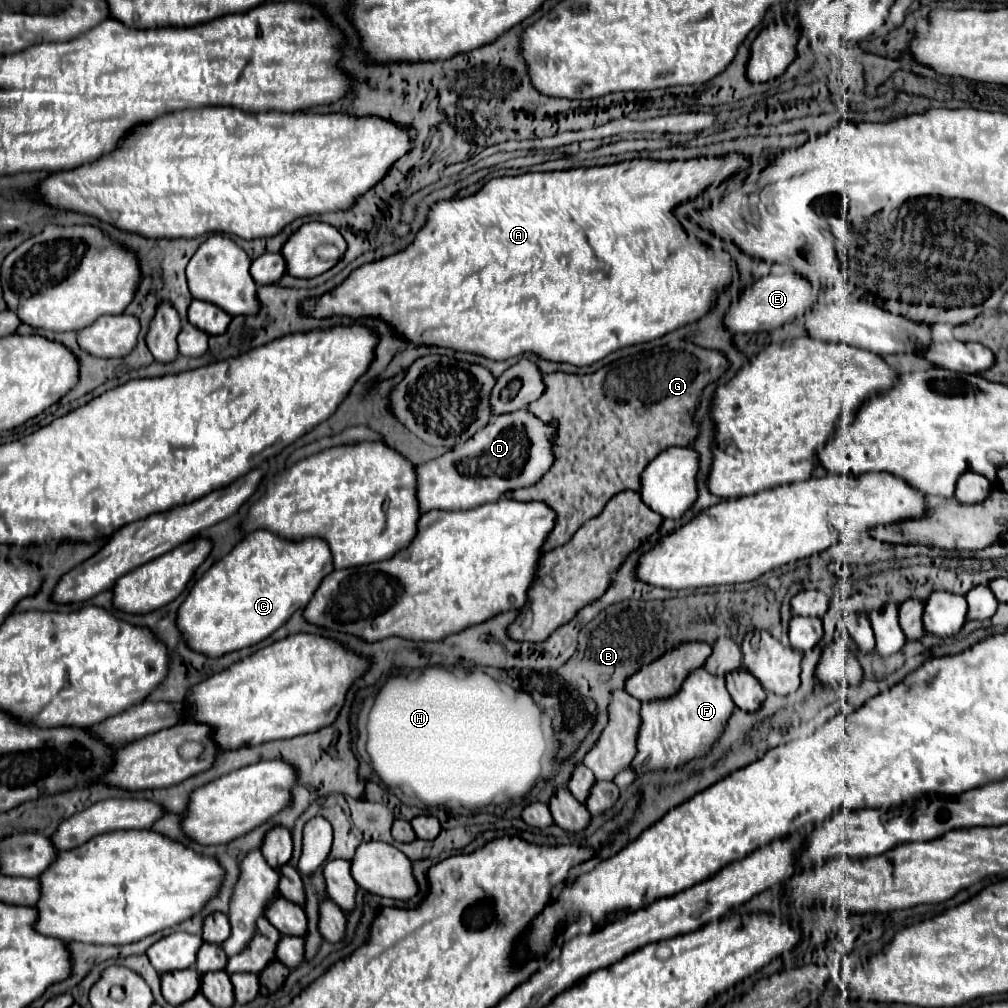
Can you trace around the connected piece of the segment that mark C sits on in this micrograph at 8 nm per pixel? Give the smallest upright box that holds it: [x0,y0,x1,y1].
[177,528,333,656]

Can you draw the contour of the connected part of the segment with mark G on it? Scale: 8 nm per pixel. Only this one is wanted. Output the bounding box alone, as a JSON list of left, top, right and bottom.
[507,334,729,550]

